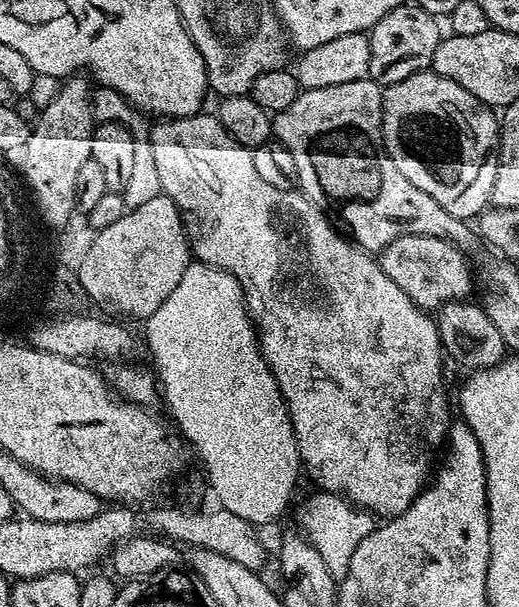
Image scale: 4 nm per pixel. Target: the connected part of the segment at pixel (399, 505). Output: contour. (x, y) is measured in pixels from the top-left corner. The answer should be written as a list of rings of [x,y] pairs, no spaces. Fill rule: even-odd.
[[[208,112],[193,114],[190,118],[169,118],[160,120],[151,127],[150,137],[154,148],[154,164],[158,171],[158,184],[161,195],[168,197],[180,210],[181,222],[191,257],[206,266],[219,270],[229,270],[238,280],[244,293],[244,302],[248,305],[248,314],[260,340],[260,351],[288,404],[294,436],[298,444],[301,467],[317,482],[321,491],[329,494],[340,494],[353,506],[367,510],[380,520],[397,518],[424,489],[430,478],[428,465],[432,462],[432,449],[443,447],[448,437],[448,427],[454,421],[454,414],[448,411],[448,394],[444,391],[444,362],[446,355],[440,344],[440,333],[433,315],[413,304],[410,296],[382,272],[379,261],[369,251],[360,249],[339,229],[332,227],[333,219],[319,206],[315,206],[299,189],[283,190],[266,184],[254,168],[252,150],[243,146],[220,123],[219,117],[208,115]]]

